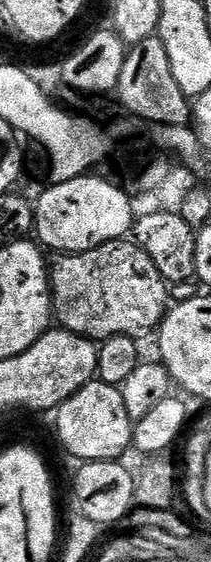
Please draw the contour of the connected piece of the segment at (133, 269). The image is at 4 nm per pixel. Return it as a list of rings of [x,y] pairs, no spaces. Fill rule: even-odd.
[[[118,239],[85,253],[60,254],[56,259],[59,260],[52,262],[49,267],[51,305],[54,318],[64,331],[71,331],[74,335],[82,335],[92,341],[112,339],[118,335],[139,337],[142,331],[154,332],[169,310],[169,284],[163,279],[157,265],[150,260],[146,249],[134,241]]]

